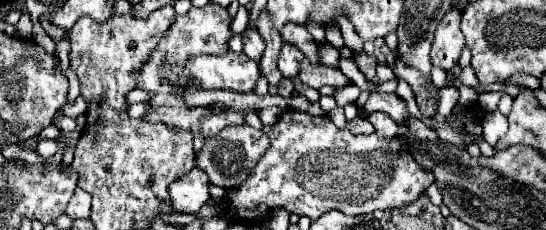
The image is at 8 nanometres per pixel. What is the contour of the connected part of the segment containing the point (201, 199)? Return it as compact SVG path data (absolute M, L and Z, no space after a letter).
M190 170L182 178L174 180L168 186L170 194L170 206L174 212L184 214L196 214L202 204L210 198L208 192L208 176L202 170Z

